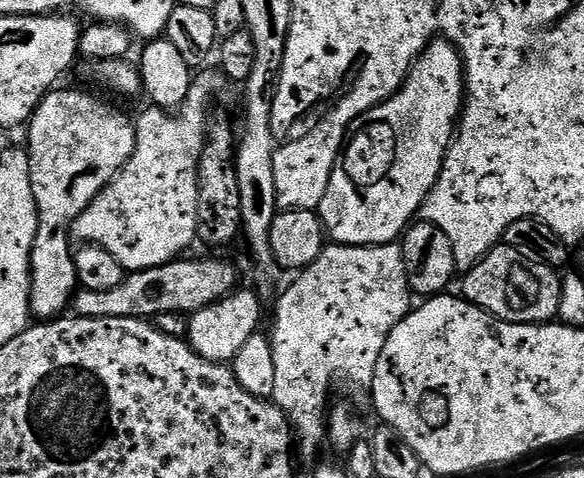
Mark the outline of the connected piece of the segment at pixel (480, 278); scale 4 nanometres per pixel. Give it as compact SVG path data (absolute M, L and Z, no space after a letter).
M495 246L473 267L463 278L460 289L461 295L470 304L491 312L497 320L513 324L545 324L557 317L562 282L559 273L547 264L524 258L520 250Z

